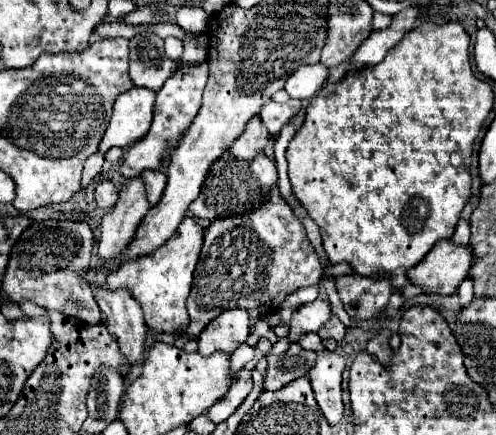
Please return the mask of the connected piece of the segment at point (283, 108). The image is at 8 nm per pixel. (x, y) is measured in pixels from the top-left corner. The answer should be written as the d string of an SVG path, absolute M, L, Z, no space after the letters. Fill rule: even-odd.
M290 99L288 103L282 103L282 105L274 103L274 101L268 101L266 109L260 111L260 119L270 133L280 133L282 125L288 123L300 111L300 107L302 105L300 105L298 99Z

